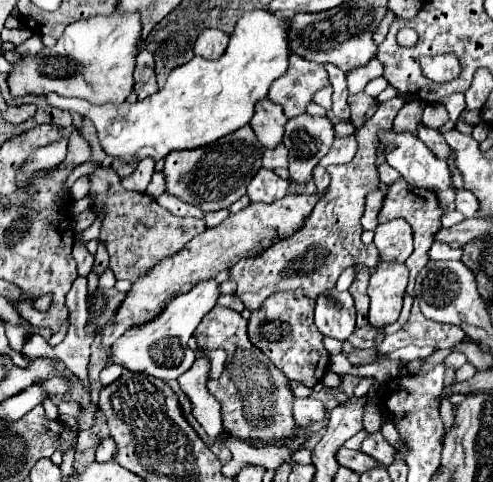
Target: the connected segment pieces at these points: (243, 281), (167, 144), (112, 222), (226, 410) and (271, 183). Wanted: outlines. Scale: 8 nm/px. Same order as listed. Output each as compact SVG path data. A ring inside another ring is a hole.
M395 97L379 105L375 115L355 131L357 153L349 163L327 165L331 175L331 185L327 193L317 201L313 213L309 215L305 227L295 235L275 243L259 257L247 257L229 269L229 281L237 283L237 297L249 311L257 311L263 301L277 291L303 289L309 299L317 299L321 293L331 291L343 269L363 263L369 269L377 267L379 253L373 245L361 243L361 217L365 211L365 197L369 191L379 189L377 155L383 151L383 141L379 139L379 129L393 129L393 121L399 109L407 103L407 97Z
M267 9L247 11L231 33L229 45L219 59L203 59L195 55L183 67L175 67L167 83L155 95L133 105L115 107L111 121L111 105L91 105L79 99L65 99L55 93L45 96L59 109L77 111L95 123L101 147L115 159L133 161L153 157L155 161L175 149L195 149L209 145L223 135L247 125L255 115L257 101L267 97L271 83L289 69L289 19L273 15Z
M99 167L93 173L91 181L91 193L95 195L93 209L99 211L101 207L105 207L105 219L99 239L107 245L111 257L109 265L117 279L137 281L147 271L151 271L157 261L175 255L179 249L185 247L185 243L206 229L204 219L175 217L163 207L159 207L153 197L123 189L119 183L119 175L111 167Z
M213 307L195 329L201 349L223 349L227 353L225 371L219 379L209 379L209 391L221 403L223 427L247 443L271 443L295 437L291 381L269 361L269 357L249 341L247 321L233 309Z
M259 169L249 183L247 195L251 197L251 201L273 203L275 199L285 197L287 189L289 189L289 183L285 179L277 177L271 169Z

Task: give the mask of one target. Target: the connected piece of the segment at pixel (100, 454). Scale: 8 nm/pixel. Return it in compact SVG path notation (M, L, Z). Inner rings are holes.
M101 439L99 447L95 449L95 461L109 461L115 453L115 441L113 439Z

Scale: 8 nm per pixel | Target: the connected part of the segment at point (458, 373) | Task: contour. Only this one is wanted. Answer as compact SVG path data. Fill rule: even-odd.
M465 363L455 371L455 383L464 382L472 378L476 372L477 369L471 363Z

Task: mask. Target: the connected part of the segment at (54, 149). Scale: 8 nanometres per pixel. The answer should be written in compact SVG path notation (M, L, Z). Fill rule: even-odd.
M59 139L47 147L41 147L37 151L33 151L27 159L27 163L19 169L19 185L25 185L25 181L31 179L31 175L37 171L37 169L51 169L51 167L57 167L63 159L65 159L65 153L67 153L67 141L65 139Z

